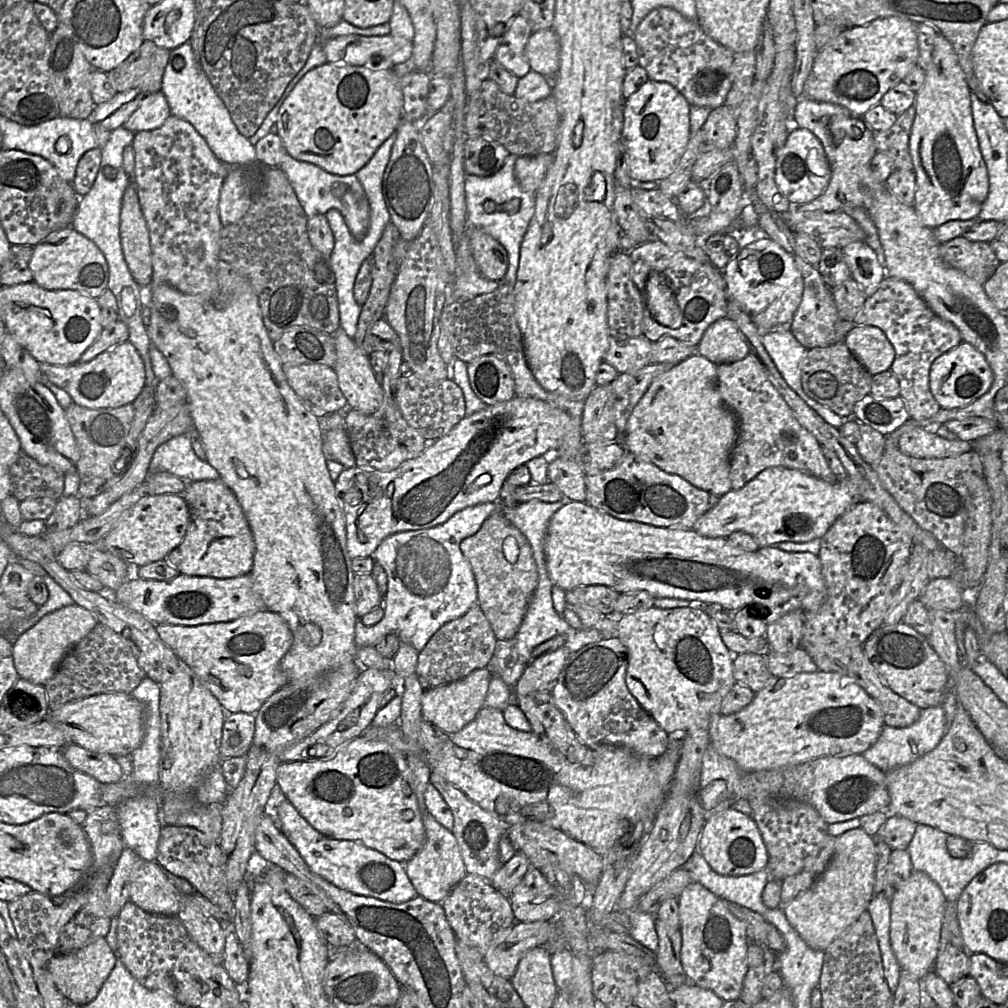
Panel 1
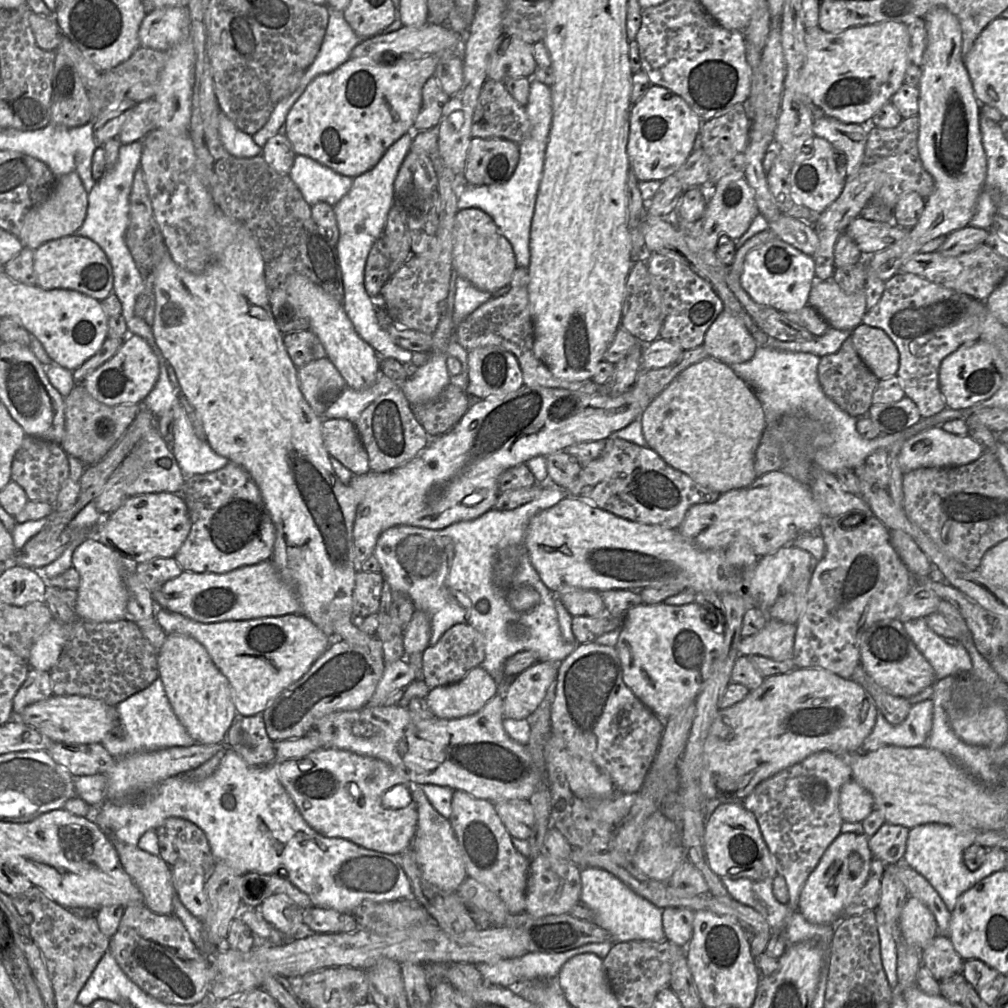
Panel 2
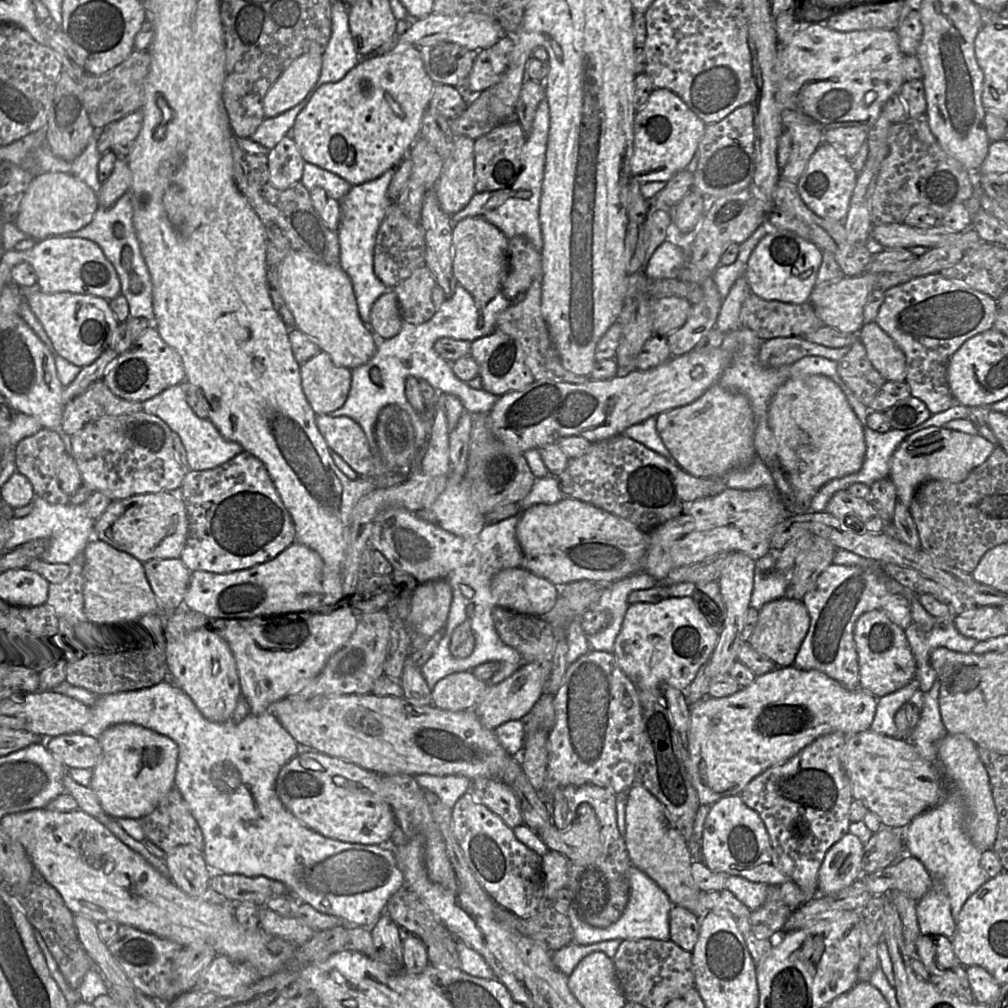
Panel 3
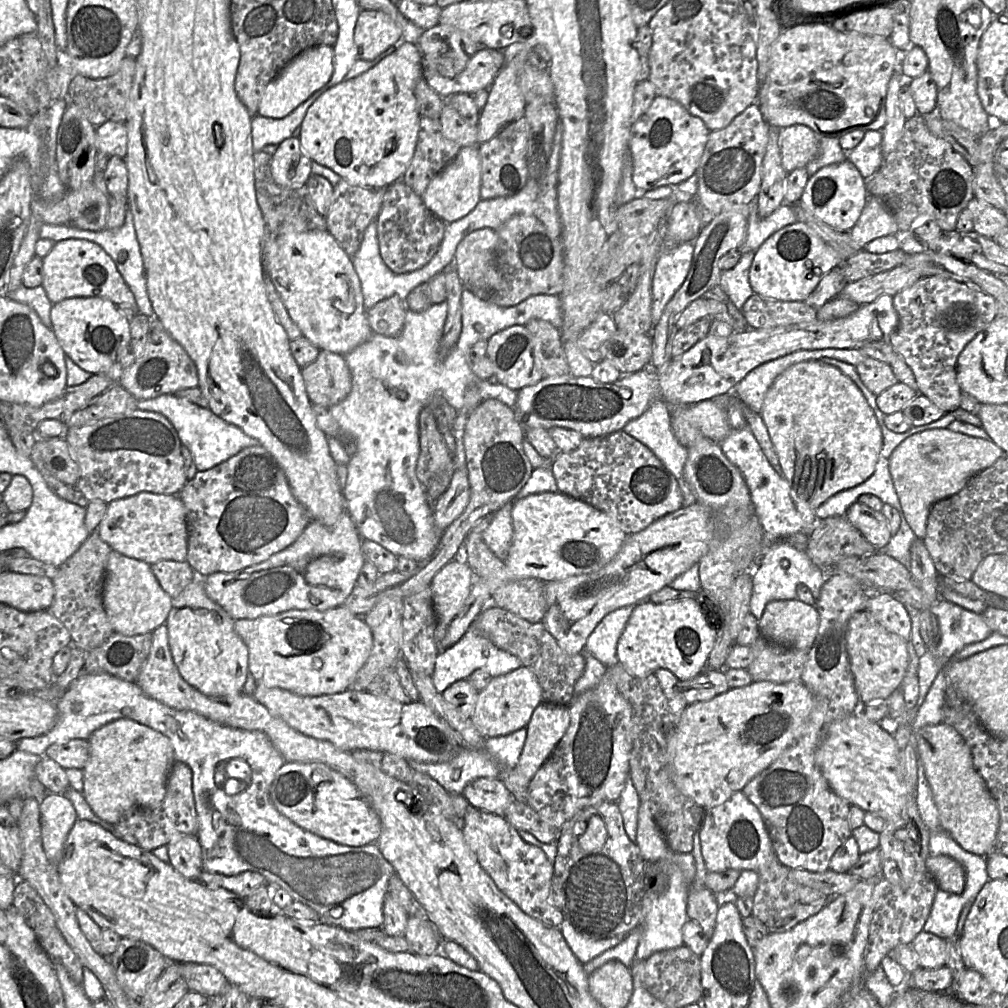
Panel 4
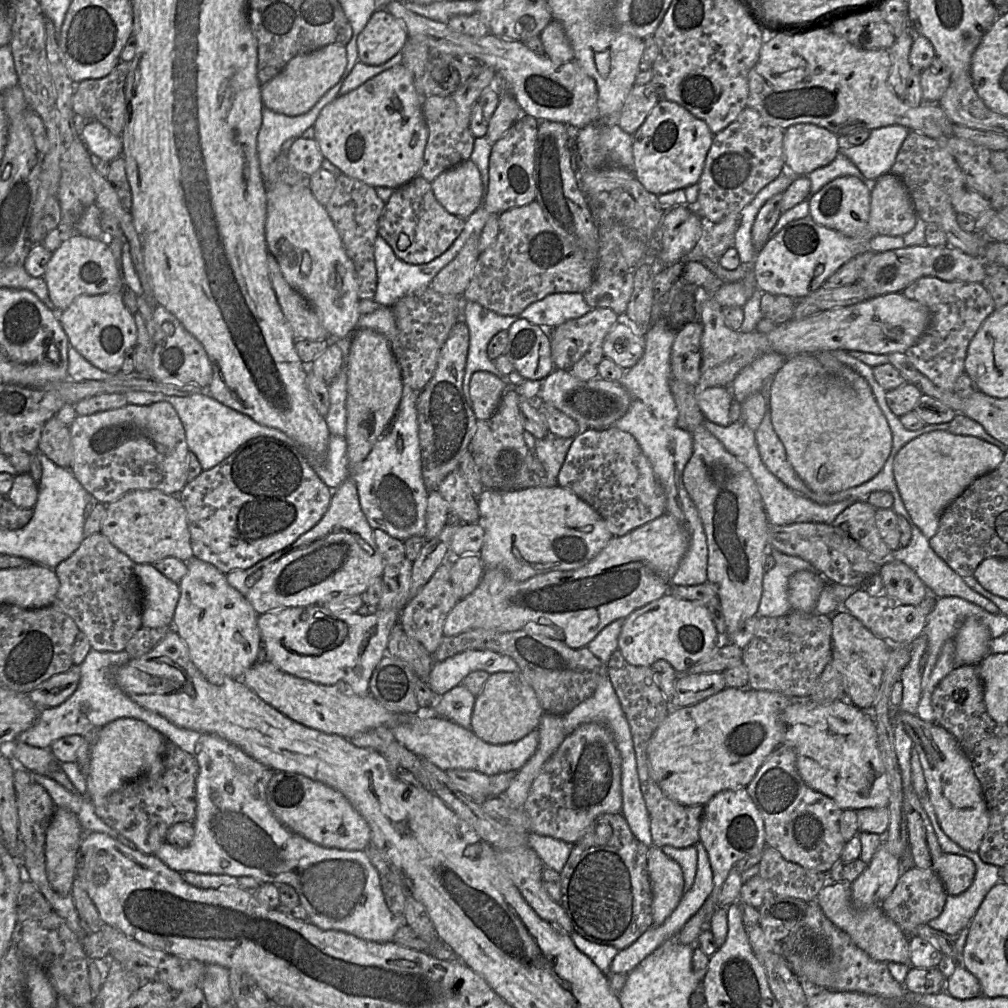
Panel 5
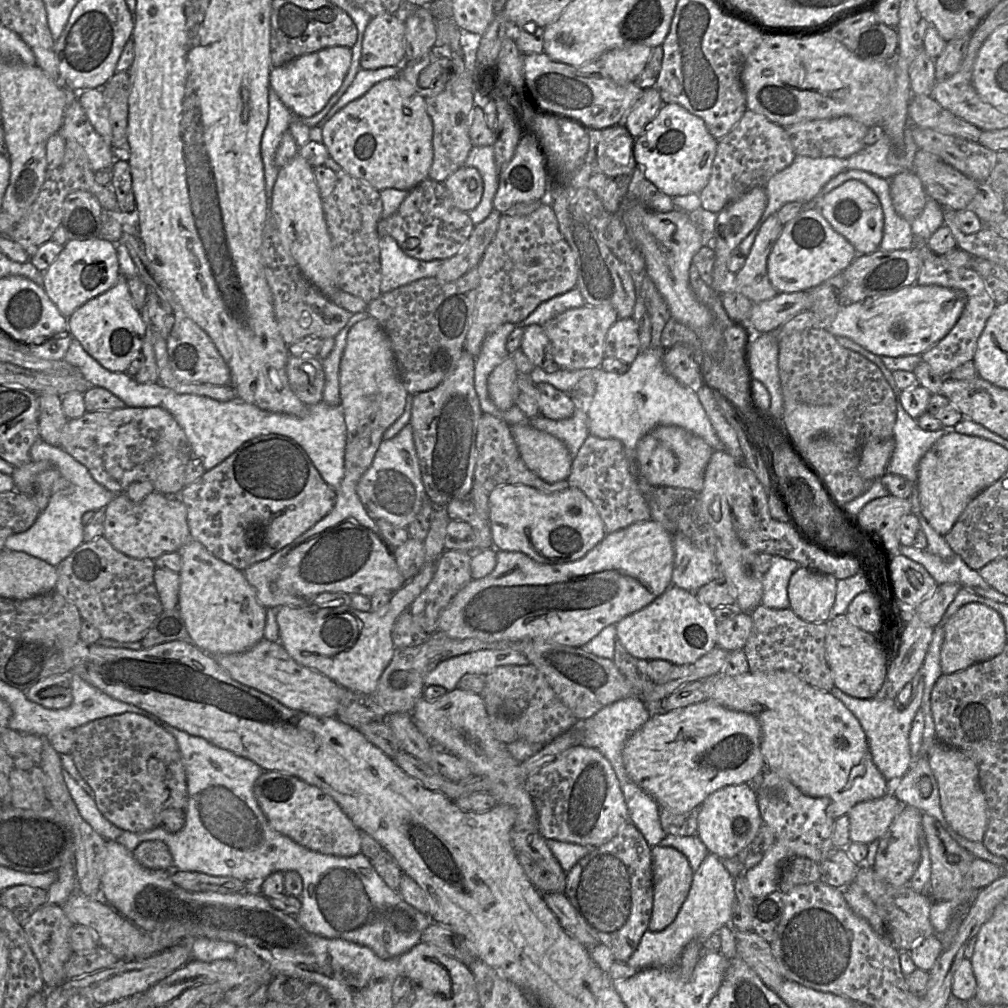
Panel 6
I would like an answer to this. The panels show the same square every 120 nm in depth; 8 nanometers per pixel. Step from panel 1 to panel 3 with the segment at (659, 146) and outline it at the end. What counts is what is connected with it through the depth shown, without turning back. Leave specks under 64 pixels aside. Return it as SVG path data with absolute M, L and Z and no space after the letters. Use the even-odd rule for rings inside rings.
M656 88L635 116L631 177L640 184L668 182L676 173L687 169L698 151L706 126L677 94Z

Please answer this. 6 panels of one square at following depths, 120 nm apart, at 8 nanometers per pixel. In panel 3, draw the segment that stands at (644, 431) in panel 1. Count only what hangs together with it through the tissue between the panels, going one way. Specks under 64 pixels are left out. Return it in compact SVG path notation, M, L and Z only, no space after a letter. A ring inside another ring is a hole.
M718 382L690 404L664 411L657 415L656 428L664 445L676 464L697 477L723 477L730 471L747 466L755 457L754 414L747 397L739 392L723 388Z

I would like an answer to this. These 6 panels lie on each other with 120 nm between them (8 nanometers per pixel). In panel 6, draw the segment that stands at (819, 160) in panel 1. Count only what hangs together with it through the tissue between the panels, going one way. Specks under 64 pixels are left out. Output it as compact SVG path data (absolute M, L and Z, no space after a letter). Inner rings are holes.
M852 179L836 187L823 197L819 210L830 225L855 247L858 254L871 254L879 249L884 229L883 209L877 195L863 182Z

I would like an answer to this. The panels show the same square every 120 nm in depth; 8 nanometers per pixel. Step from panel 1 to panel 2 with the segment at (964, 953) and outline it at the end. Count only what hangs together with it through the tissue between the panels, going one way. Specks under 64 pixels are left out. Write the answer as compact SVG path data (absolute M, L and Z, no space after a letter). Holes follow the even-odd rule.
M938 934L922 950L922 964L938 981L963 973L964 963L947 934Z

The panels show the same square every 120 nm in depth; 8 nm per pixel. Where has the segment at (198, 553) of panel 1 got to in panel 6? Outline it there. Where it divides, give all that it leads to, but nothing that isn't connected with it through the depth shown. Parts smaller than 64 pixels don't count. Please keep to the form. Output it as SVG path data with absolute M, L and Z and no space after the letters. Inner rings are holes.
M278 435L257 436L239 447L179 495L186 508L192 540L201 543L213 556L243 571L271 557L291 544L325 517L333 508L336 491L321 477L306 451L293 439Z

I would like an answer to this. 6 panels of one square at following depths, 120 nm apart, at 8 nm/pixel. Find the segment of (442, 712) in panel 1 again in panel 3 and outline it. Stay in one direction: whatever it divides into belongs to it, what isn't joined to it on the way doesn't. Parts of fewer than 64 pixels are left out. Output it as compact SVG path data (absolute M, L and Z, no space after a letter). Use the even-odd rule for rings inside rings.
M473 672L453 673L435 685L432 690L432 704L452 712L474 710L488 687Z

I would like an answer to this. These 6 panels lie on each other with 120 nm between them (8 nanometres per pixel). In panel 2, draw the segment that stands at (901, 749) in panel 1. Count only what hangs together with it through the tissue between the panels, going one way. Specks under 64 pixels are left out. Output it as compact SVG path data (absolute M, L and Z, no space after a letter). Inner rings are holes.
M927 699L913 704L906 719L898 725L890 724L878 713L875 725L859 751L874 751L882 746L924 746L932 729L933 701Z

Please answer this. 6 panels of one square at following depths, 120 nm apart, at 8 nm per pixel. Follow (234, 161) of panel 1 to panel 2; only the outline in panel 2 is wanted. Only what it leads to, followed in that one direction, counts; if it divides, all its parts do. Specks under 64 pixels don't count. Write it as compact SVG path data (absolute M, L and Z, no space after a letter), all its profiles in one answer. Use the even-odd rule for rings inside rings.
M223 112L218 114L218 133L227 152L235 157L254 157L262 152L252 136L239 130Z

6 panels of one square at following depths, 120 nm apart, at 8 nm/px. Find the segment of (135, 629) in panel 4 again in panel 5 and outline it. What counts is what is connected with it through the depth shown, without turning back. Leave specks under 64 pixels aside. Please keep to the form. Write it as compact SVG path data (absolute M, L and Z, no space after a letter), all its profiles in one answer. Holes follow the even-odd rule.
M135 564L134 575L140 586L142 627L172 625L179 600L179 584L161 574L153 564Z

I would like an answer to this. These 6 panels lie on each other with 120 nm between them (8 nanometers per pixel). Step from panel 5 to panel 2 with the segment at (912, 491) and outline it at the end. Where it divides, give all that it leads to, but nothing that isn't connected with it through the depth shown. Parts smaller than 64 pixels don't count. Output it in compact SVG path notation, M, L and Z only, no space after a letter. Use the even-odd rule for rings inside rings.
M941 426L930 427L908 438L900 451L899 466L902 473L924 467L952 467L971 463L978 459L984 448L972 437L946 432Z

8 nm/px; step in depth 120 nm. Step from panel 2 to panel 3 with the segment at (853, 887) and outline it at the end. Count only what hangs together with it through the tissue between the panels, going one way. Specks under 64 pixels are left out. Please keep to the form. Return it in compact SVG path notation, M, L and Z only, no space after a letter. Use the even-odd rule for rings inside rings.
M850 833L834 843L825 853L817 879L817 895L833 894L851 885L862 874L864 845Z

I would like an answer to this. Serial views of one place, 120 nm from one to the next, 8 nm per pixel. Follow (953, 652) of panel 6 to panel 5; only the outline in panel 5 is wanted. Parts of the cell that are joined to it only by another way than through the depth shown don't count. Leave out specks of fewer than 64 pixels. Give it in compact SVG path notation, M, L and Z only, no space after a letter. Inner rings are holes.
M966 620L954 638L955 667L978 664L990 652L992 636L989 628L980 620Z

